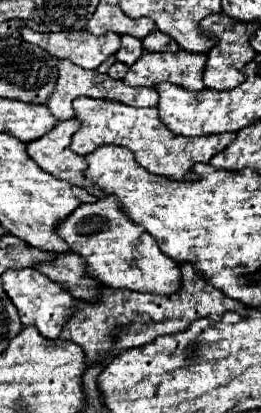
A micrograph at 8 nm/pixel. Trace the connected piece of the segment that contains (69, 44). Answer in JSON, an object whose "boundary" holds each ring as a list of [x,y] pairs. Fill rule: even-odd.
{"boundary":[[[20,28],[20,34],[26,42],[44,48],[54,58],[72,60],[86,70],[96,70],[104,60],[120,50],[120,36],[112,32],[106,36],[94,36],[86,30],[40,34],[30,28]]]}

